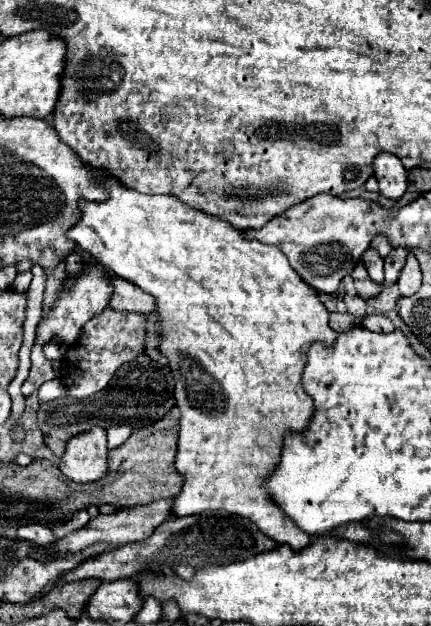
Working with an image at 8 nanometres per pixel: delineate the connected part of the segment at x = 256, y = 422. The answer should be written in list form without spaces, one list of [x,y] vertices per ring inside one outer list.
[[[96,170],[96,172],[98,172],[98,186],[108,192],[108,200],[104,200],[104,202],[80,200],[82,216],[66,232],[66,236],[70,240],[74,240],[78,244],[78,248],[82,248],[86,254],[90,254],[96,262],[100,262],[102,266],[106,266],[108,270],[112,270],[120,278],[130,280],[132,284],[136,284],[138,288],[142,288],[150,296],[154,296],[154,300],[156,300],[156,308],[152,312],[152,316],[156,316],[158,326],[160,326],[156,336],[160,340],[160,354],[168,360],[168,368],[170,368],[172,378],[176,382],[174,384],[174,400],[176,400],[178,410],[180,410],[178,452],[176,452],[174,470],[184,478],[184,484],[182,484],[180,494],[172,500],[174,502],[172,516],[200,514],[204,510],[226,510],[226,512],[232,512],[232,514],[238,514],[238,516],[252,520],[266,536],[270,536],[272,540],[276,540],[280,544],[288,544],[294,550],[308,546],[308,542],[310,542],[308,536],[304,532],[300,532],[300,528],[296,528],[296,524],[286,514],[282,514],[278,510],[278,506],[274,506],[270,496],[262,490],[262,480],[272,472],[272,468],[274,468],[272,464],[278,462],[284,434],[290,430],[304,430],[310,416],[312,416],[314,404],[306,396],[306,392],[302,390],[302,384],[300,384],[302,368],[306,364],[306,350],[308,350],[308,344],[312,344],[316,340],[320,340],[324,344],[332,344],[336,338],[336,332],[328,326],[328,310],[320,302],[320,294],[312,292],[312,288],[308,288],[308,284],[304,284],[304,280],[300,280],[300,276],[296,276],[296,270],[288,264],[288,258],[276,246],[268,246],[268,244],[262,244],[258,240],[246,240],[244,230],[232,226],[230,222],[220,220],[214,214],[208,214],[204,210],[196,210],[196,208],[184,204],[182,200],[176,200],[176,196],[140,194],[140,192],[130,190],[128,186],[120,184],[110,172],[102,172],[102,170]]]

